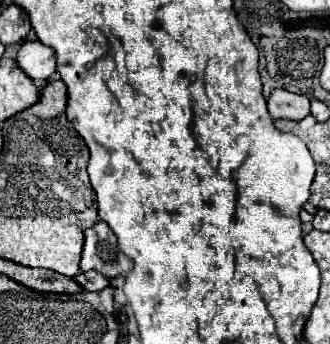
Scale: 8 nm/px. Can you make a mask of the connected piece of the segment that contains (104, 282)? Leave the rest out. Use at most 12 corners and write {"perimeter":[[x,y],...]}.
{"perimeter":[[80,271],[74,279],[86,291],[102,291],[110,279],[102,273]]}

